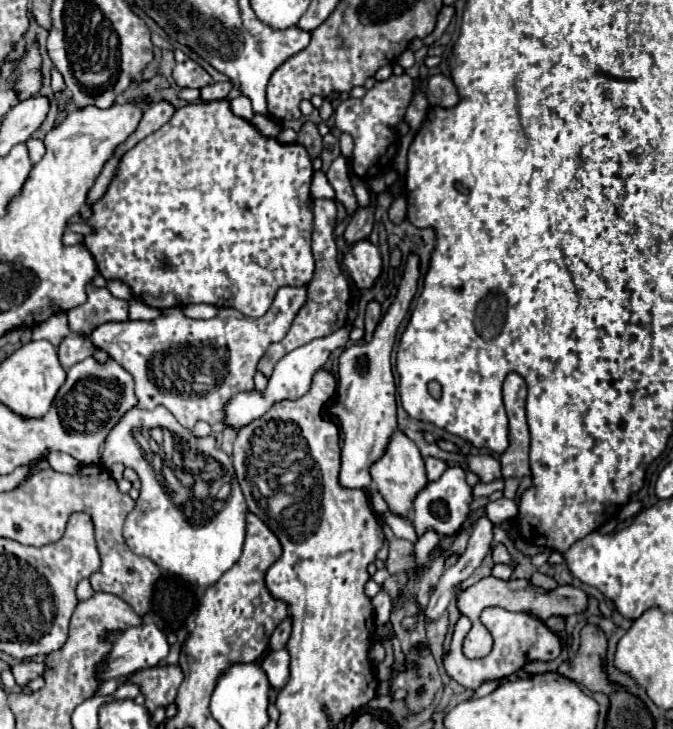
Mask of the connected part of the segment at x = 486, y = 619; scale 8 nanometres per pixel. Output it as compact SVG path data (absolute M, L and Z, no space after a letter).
M486 607L480 613L480 621L490 631L490 635L494 639L494 647L486 657L468 659L462 653L462 641L464 641L466 633L472 627L472 621L468 617L464 617L464 615L456 623L452 643L450 643L450 651L444 655L446 673L454 681L458 681L462 687L478 689L488 679L504 679L504 677L516 673L528 661L536 661L536 659L538 661L550 661L550 659L556 659L560 655L560 639L558 639L558 635L552 633L540 619L534 619L528 613L510 613L510 611L502 609L502 607Z

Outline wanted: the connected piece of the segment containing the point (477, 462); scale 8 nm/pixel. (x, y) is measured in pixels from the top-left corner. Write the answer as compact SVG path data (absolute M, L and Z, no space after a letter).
M491 454L468 455L466 461L468 461L468 469L474 471L482 483L490 483L502 477L500 461Z

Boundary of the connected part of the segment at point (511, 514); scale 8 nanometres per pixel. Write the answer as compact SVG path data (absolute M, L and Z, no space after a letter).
M498 499L494 503L488 503L486 507L486 515L492 523L512 523L518 515L518 503L514 499Z

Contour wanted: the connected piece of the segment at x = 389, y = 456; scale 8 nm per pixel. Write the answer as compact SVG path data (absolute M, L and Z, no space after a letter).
M394 431L390 435L388 447L384 455L370 467L372 475L372 485L380 491L384 501L388 503L388 509L394 511L396 515L402 515L406 519L406 511L412 505L416 493L428 483L426 479L426 469L424 469L424 459L412 439L408 439L402 431Z

